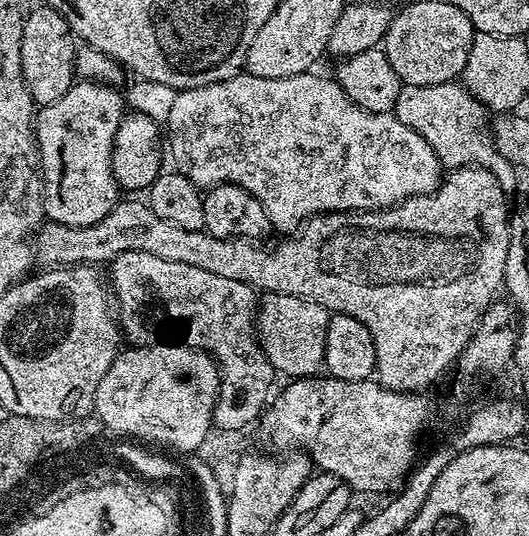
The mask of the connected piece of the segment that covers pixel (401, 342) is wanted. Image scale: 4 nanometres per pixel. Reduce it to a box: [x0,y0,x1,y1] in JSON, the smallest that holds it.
[33,166,511,393]

